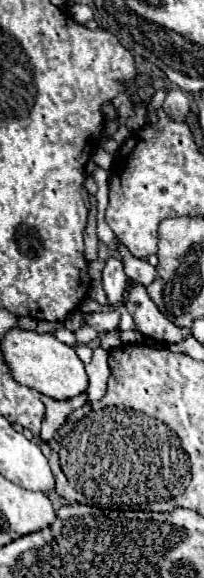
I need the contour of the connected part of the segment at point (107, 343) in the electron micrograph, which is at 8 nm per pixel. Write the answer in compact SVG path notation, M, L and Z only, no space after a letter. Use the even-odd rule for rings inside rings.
M112 330L112 332L100 336L100 348L104 348L106 352L118 348L120 344L122 344L122 342L120 342L120 330Z

